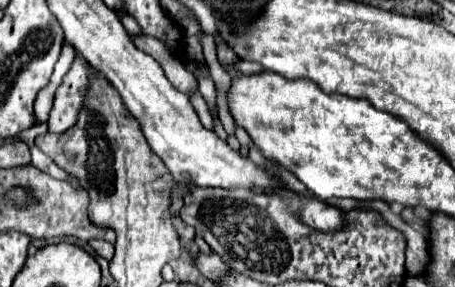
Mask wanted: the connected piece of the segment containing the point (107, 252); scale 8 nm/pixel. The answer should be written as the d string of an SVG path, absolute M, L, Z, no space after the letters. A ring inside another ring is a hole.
M94 240L90 242L91 247L97 251L97 254L106 260L110 261L114 255L114 245L103 241L103 240Z

